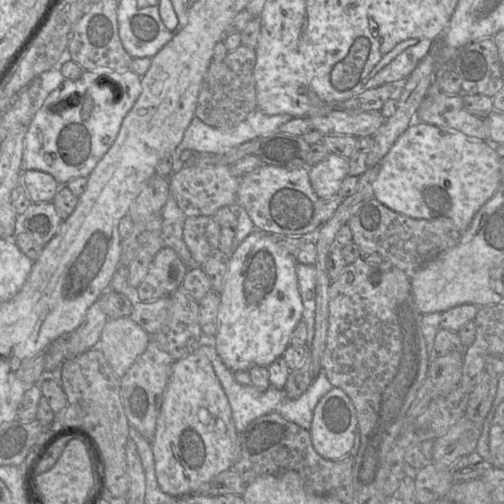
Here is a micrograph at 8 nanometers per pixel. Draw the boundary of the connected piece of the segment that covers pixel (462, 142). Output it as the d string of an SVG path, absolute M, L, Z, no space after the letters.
M414 121L381 160L373 188L374 198L395 212L415 219L451 222L464 232L501 182L499 157L490 141Z

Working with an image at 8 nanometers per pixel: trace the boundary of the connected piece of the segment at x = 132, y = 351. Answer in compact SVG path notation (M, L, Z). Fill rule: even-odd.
M130 317L108 318L98 347L114 374L121 379L146 350L151 336Z

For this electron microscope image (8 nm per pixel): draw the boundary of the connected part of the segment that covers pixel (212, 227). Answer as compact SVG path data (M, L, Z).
M212 216L185 217L183 228L184 241L192 254L195 265L201 266L210 253L220 246L221 226Z

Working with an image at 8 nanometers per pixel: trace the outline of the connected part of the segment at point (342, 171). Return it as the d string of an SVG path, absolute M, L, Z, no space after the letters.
M329 154L322 162L308 167L310 183L319 198L338 193L343 180L348 176L348 160L349 158Z

